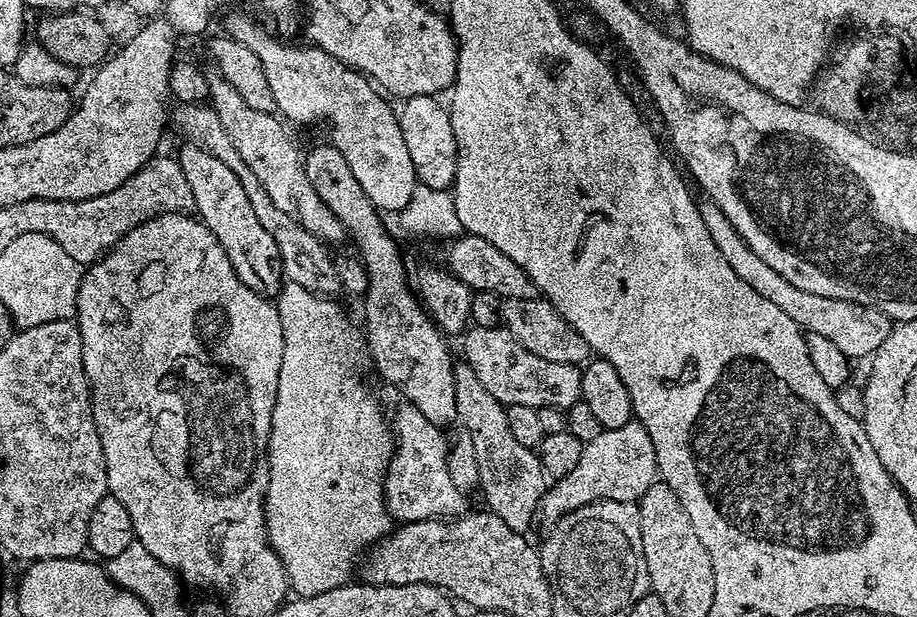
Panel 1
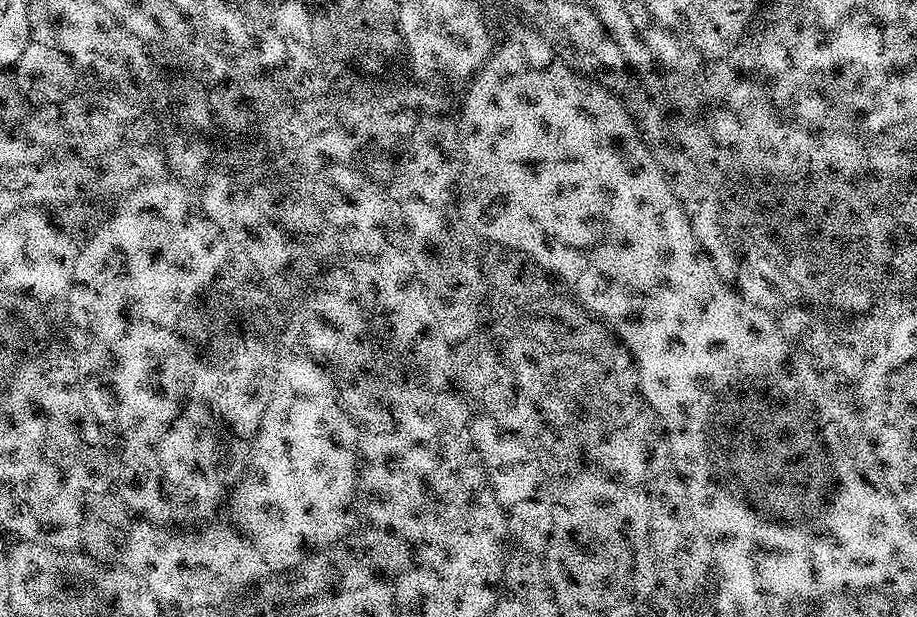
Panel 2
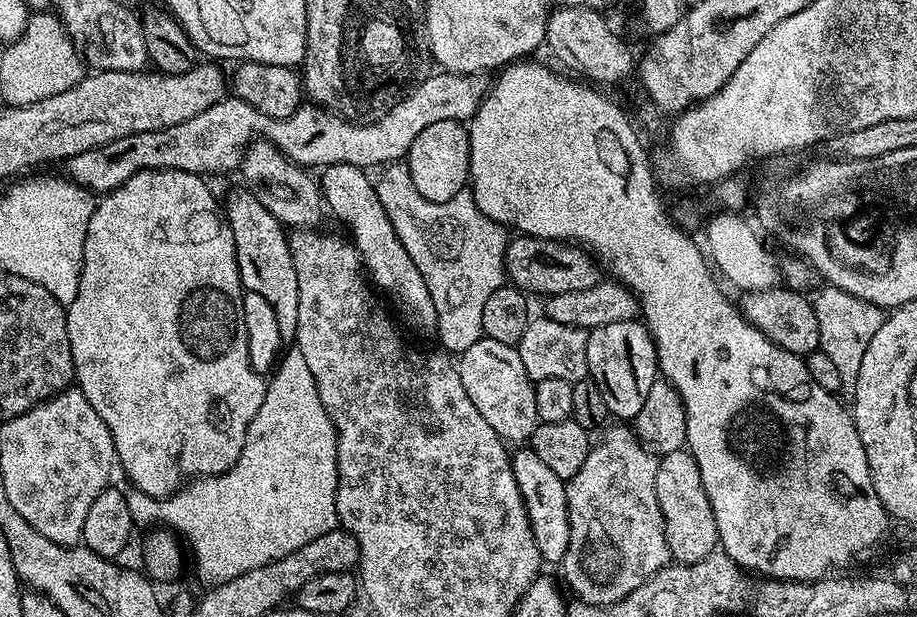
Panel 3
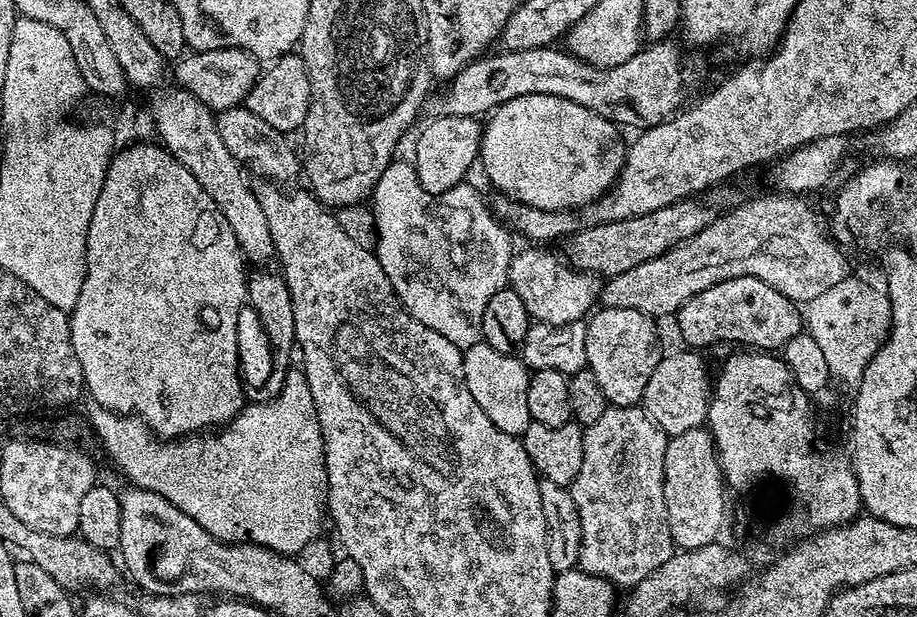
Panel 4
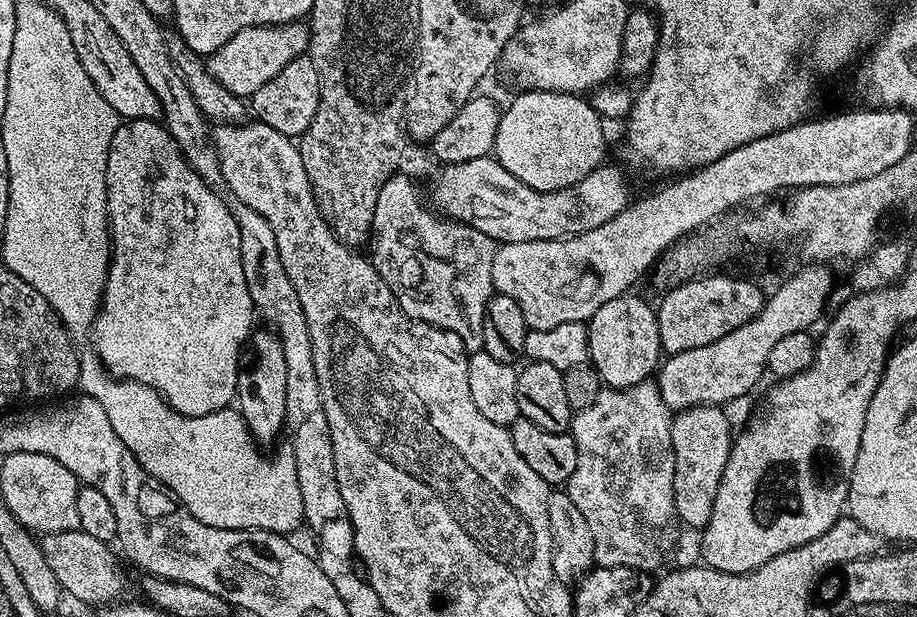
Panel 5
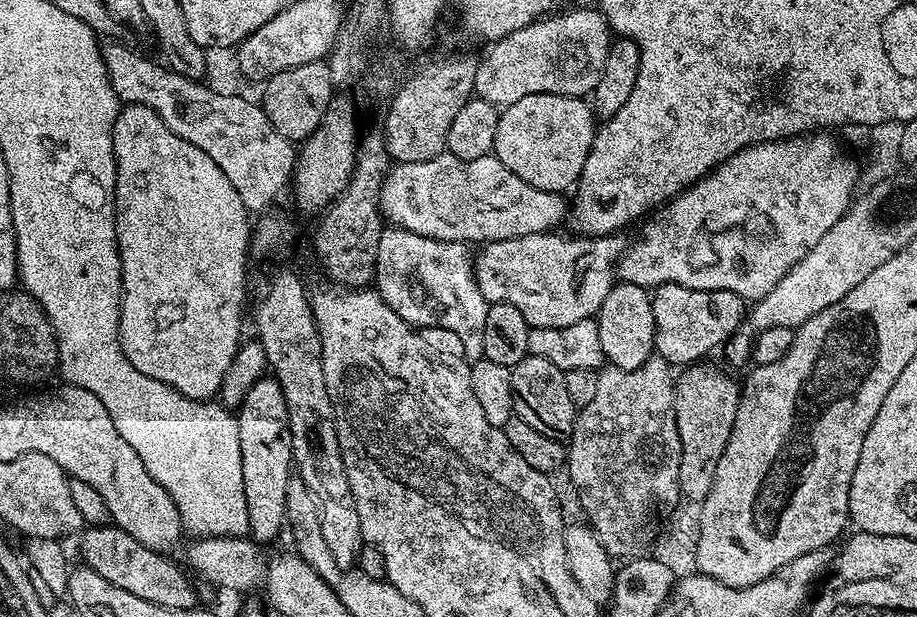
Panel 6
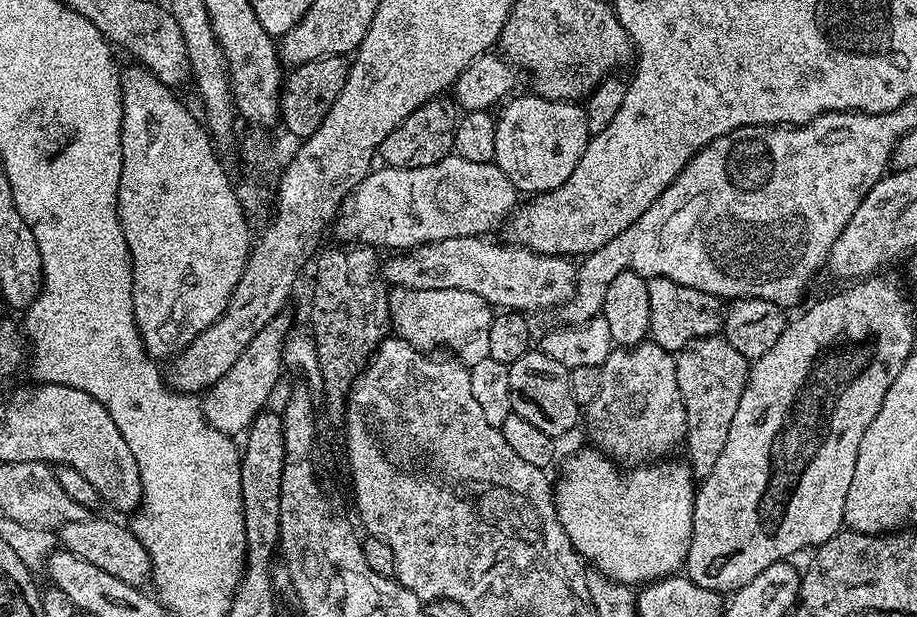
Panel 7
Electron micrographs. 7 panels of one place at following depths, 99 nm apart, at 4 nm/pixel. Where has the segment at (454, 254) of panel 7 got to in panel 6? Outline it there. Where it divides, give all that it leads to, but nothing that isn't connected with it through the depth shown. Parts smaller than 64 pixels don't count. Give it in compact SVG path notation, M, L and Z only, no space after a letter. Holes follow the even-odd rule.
M555 231L542 234L526 234L526 238L499 240L483 245L484 252L474 260L474 275L478 290L491 303L509 303L522 312L530 328L549 328L550 326L570 326L574 322L590 320L599 312L606 294L610 294L614 283L616 263L626 247L623 235L610 236L556 236Z

